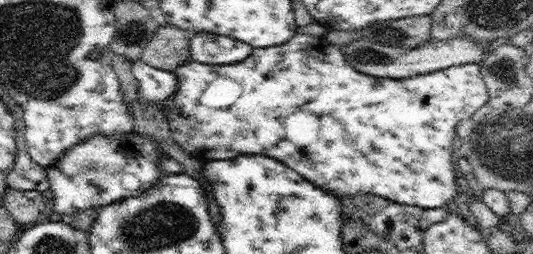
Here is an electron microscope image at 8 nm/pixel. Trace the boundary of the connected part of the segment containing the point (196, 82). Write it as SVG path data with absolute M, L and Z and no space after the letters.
M297 33L289 42L277 46L254 48L243 62L234 65L210 65L189 60L176 67L175 78L179 82L177 91L165 101L164 116L167 117L171 140L177 142L185 152L200 160L203 164L214 160L233 159L240 154L263 154L274 158L296 170L314 186L332 195L377 195L399 204L419 205L421 208L437 209L454 202L457 195L456 171L452 169L451 156L454 154L456 129L460 122L471 119L483 105L488 103L488 89L480 72L479 64L458 64L445 70L431 71L419 77L385 79L363 74L350 65L344 57L340 45L334 45L323 37Z

